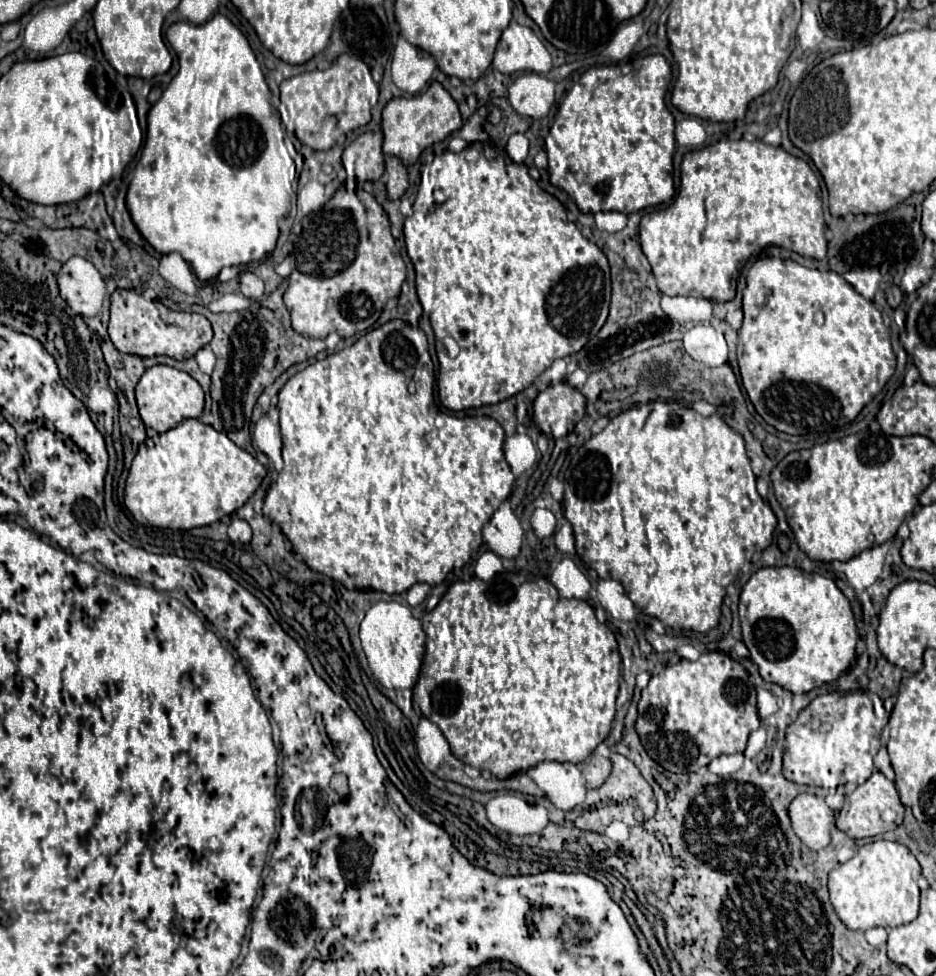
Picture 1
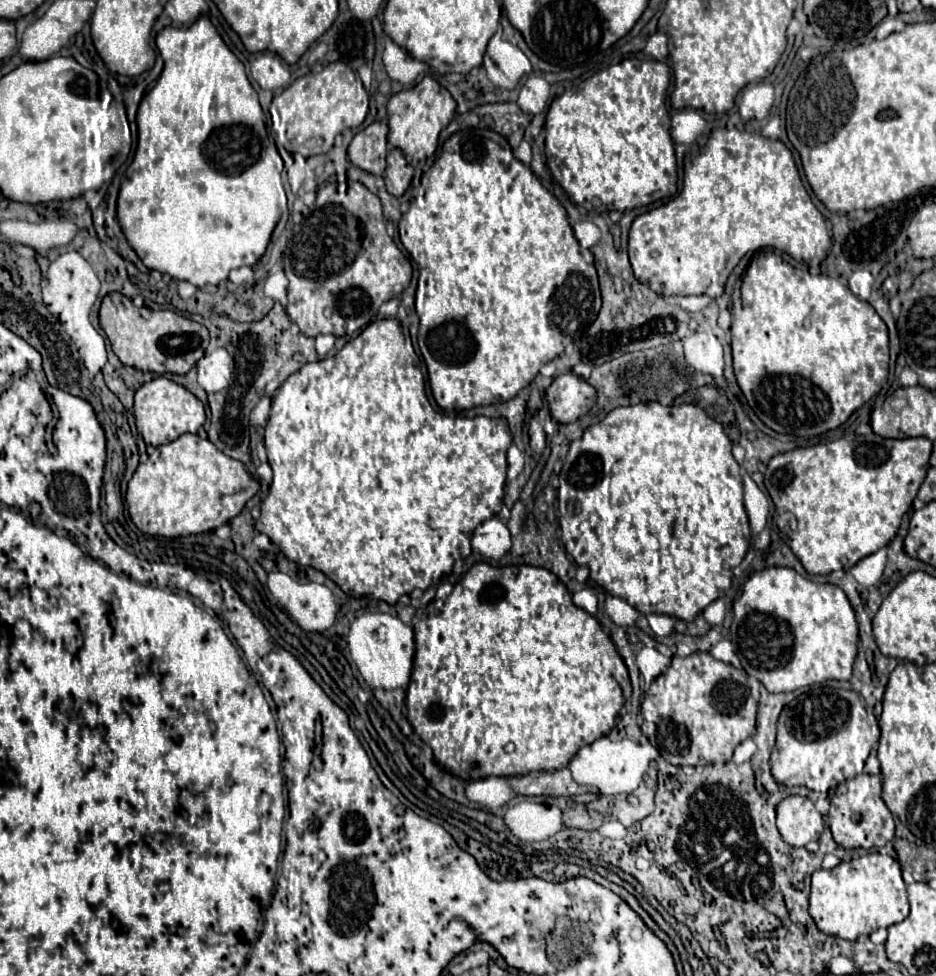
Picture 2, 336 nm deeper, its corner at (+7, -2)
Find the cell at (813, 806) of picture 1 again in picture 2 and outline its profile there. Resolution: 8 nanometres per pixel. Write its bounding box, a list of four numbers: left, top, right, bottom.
[776,795,824,847]

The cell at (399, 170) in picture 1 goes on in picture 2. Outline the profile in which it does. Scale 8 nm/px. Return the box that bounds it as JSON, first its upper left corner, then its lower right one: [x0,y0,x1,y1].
[384,149,414,197]

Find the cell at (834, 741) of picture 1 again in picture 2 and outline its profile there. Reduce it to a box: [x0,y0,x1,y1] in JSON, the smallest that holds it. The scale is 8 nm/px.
[770,685,878,793]

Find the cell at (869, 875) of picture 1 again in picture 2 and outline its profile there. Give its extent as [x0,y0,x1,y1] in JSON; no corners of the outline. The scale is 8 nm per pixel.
[809,853,908,941]

